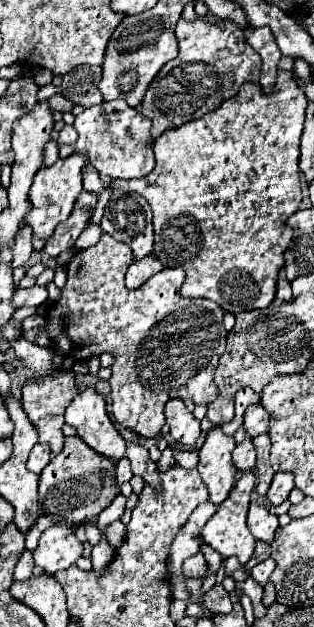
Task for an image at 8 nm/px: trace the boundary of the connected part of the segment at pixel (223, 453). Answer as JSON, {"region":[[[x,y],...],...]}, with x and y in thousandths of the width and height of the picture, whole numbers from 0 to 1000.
{"region":[[[682,683],[662,689],[656,705],[631,721],[631,753],[662,778],[662,797],[688,807],[726,794],[758,759],[752,746],[739,746],[745,711],[752,705],[739,695],[713,692],[701,683]]]}

